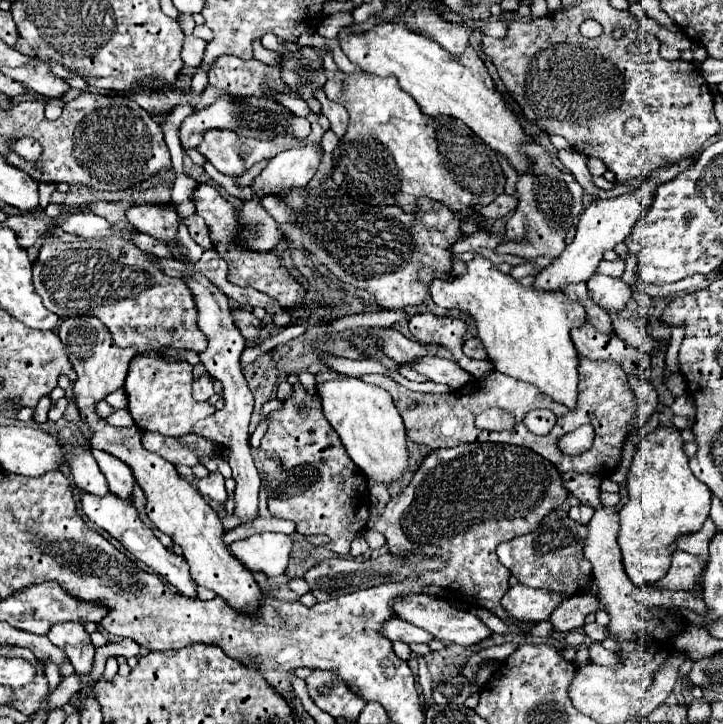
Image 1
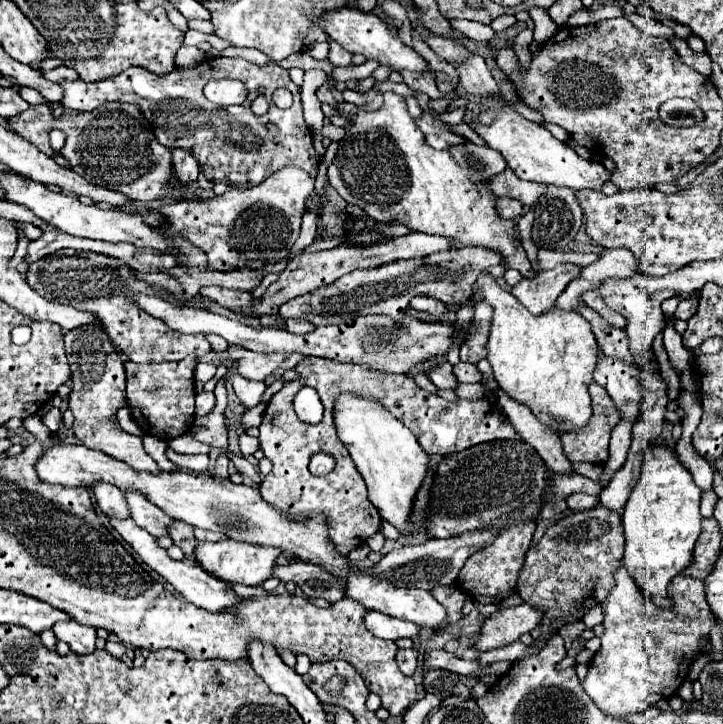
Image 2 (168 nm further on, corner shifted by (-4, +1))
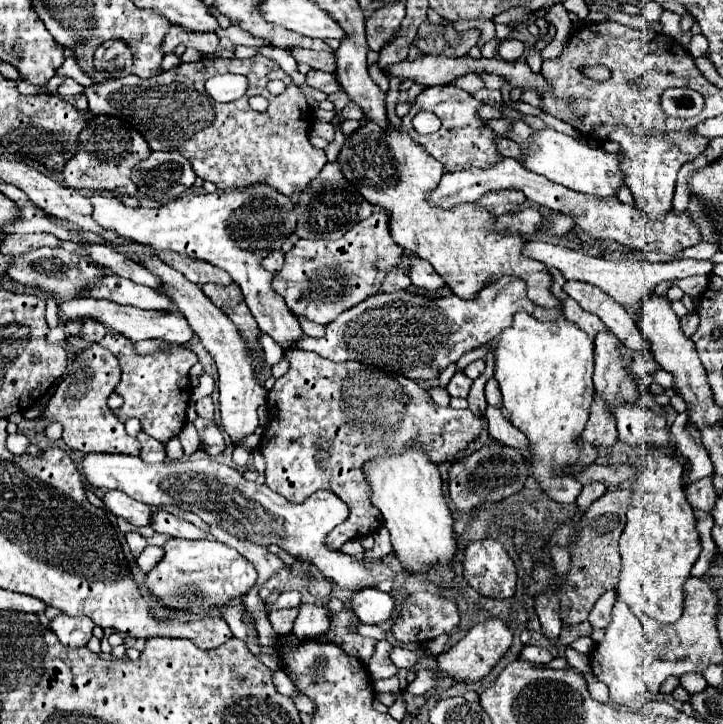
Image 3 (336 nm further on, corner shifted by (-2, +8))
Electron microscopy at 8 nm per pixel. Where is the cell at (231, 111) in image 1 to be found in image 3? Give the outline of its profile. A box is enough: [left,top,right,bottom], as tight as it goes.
[133,152,195,204]

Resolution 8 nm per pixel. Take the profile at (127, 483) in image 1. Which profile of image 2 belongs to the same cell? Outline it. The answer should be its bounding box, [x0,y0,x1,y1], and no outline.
[123,491,171,537]

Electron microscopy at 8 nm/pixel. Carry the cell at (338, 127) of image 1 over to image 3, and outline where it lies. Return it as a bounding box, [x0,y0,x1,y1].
[307,70,341,94]

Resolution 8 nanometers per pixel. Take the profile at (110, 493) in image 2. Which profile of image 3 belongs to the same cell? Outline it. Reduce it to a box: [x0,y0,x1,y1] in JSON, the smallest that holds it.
[103,490,153,526]

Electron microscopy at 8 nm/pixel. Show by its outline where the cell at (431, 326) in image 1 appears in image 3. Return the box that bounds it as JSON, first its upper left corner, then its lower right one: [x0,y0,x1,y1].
[405,256,445,292]

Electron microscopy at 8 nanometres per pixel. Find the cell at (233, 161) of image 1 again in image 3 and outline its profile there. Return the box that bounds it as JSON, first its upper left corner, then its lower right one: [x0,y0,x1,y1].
[85,56,327,196]

